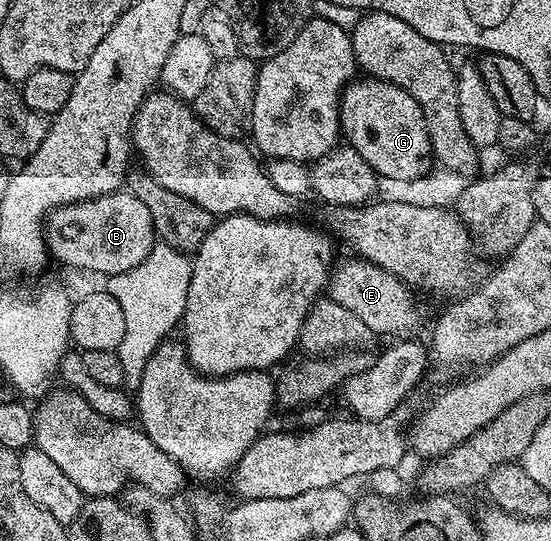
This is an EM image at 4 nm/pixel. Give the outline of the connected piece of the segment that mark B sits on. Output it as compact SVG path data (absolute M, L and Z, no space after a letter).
M117 192L91 198L85 202L75 202L69 206L59 206L47 215L44 224L44 240L48 243L48 253L64 266L73 266L76 270L89 270L92 274L111 276L138 268L146 256L150 256L153 246L157 245L156 229L146 204L130 192Z

